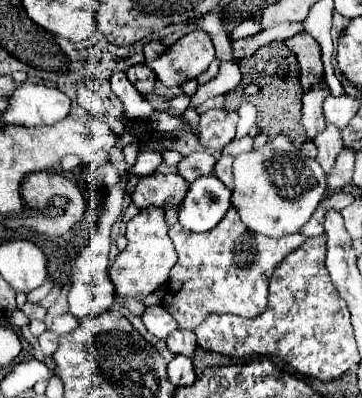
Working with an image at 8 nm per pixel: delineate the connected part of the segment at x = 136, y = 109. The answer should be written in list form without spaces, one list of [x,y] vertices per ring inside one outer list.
[[[115,71],[109,79],[111,83],[111,91],[119,97],[119,101],[123,103],[123,113],[127,119],[147,119],[155,107],[151,105],[151,101],[147,97],[143,97],[127,79],[127,75],[123,71]]]

